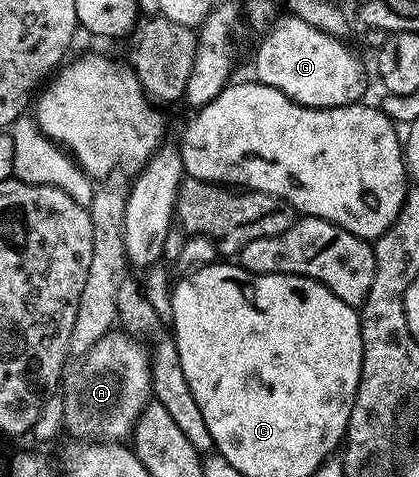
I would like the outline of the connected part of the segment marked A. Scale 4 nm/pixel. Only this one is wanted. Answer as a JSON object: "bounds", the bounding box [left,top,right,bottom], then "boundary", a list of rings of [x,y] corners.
{"bounds":[63,329,153,443],"boundary":[[[114,329],[109,332],[109,334],[103,336],[101,340],[93,346],[92,349],[89,350],[86,355],[80,356],[76,360],[77,363],[73,367],[73,372],[68,375],[64,380],[65,383],[65,391],[63,390],[63,398],[65,400],[65,425],[64,430],[66,432],[70,431],[72,438],[77,441],[96,441],[98,443],[119,443],[125,440],[128,440],[133,433],[133,427],[137,423],[138,417],[141,415],[141,410],[149,404],[151,401],[151,396],[153,394],[153,378],[151,377],[151,369],[149,368],[149,351],[146,350],[144,346],[134,336],[126,333],[121,329]]]}

